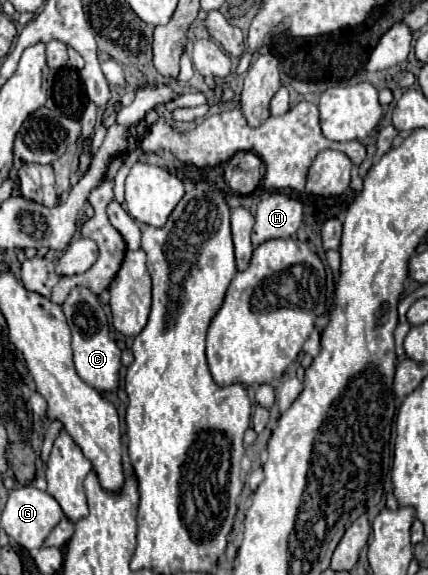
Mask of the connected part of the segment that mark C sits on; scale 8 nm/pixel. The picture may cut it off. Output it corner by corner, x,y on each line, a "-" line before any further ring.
79,285
71,289
71,293
67,295
61,307
65,313
67,325
71,329
71,335
73,335
71,349
75,355
75,369
79,377
99,391
115,391
119,383
121,349
115,345
113,339
109,339
109,321
107,321
107,313
99,297
89,287

